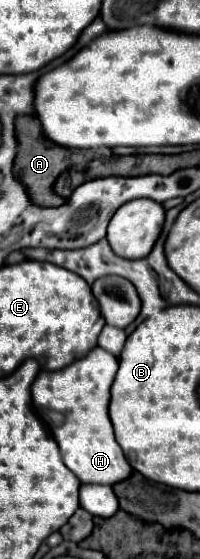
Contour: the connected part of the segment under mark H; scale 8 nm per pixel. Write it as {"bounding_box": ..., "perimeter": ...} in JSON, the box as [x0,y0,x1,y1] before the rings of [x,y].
{"bounding_box":[31,347,133,485],"perimeter":[[[95,347],[83,359],[63,367],[63,371],[41,371],[31,385],[33,403],[37,409],[61,413],[61,425],[53,427],[51,431],[61,449],[63,463],[77,475],[81,483],[115,485],[133,473],[123,449],[115,441],[113,425],[109,421],[109,389],[115,373],[117,359],[101,347]]]}

